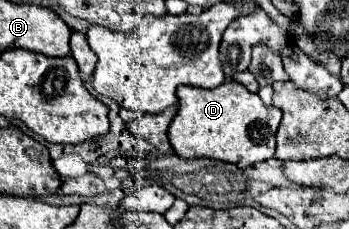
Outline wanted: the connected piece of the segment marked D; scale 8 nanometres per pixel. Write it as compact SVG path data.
M227 80L213 90L191 86L177 88L179 108L169 126L169 142L181 158L215 158L239 168L269 160L275 154L275 132L281 122L281 110L265 106L261 98L245 86Z

